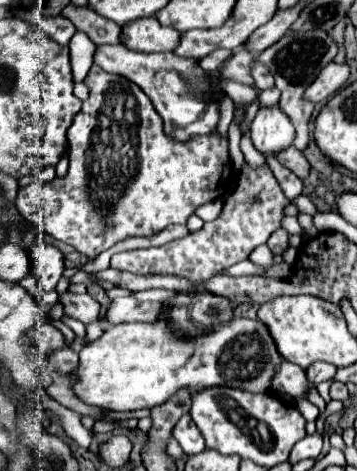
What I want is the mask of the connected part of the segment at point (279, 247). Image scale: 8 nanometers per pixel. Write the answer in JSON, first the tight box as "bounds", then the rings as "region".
{"bounds":[267,229,289,255],"region":[[[277,229],[277,233],[273,237],[269,237],[267,245],[275,255],[281,255],[289,247],[289,233],[285,229]]]}

